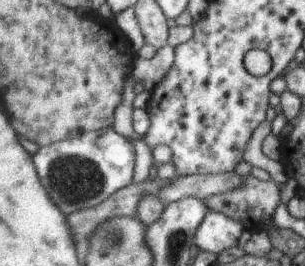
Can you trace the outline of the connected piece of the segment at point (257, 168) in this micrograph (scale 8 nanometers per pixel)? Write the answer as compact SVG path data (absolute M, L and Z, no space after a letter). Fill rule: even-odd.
M267 120L262 121L258 127L255 127L252 135L250 135L250 141L244 149L242 159L247 159L255 172L274 180L280 185L288 181L288 175L285 173L284 167L279 162L268 159L261 150L264 138L270 133L270 122Z

